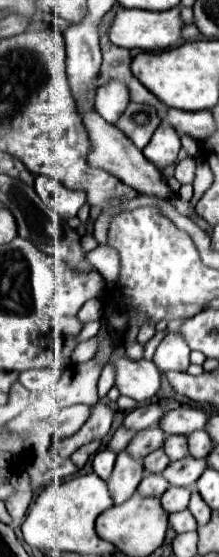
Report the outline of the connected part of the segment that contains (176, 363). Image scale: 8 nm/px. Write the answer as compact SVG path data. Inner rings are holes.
M168 333L154 353L154 365L160 371L186 371L190 365L190 347L178 333Z

